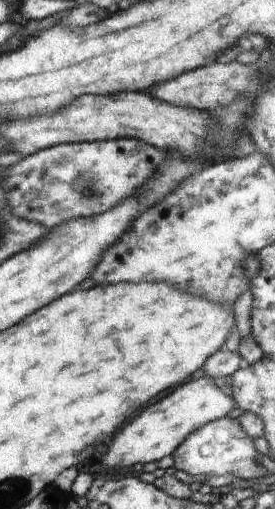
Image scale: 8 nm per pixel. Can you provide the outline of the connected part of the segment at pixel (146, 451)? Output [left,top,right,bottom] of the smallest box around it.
[103,376,237,467]

